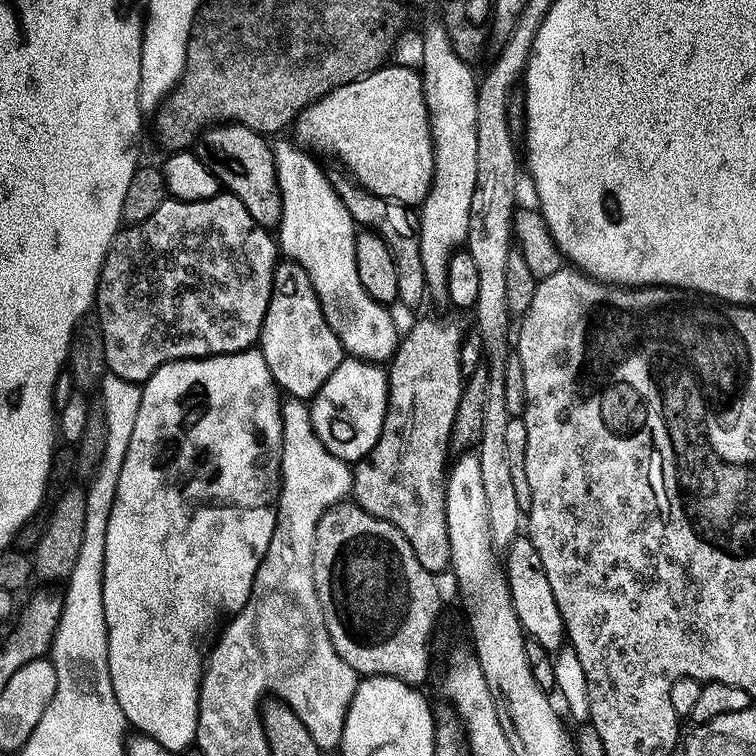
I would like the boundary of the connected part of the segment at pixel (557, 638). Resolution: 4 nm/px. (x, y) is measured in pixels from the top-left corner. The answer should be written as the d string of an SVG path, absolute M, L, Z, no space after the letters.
M526 534L515 536L502 556L502 575L508 584L508 593L514 614L518 614L518 622L525 637L539 642L542 647L553 654L566 644L566 633L562 614L554 602L554 590L550 590L550 578L546 578L546 566L542 566L542 558L538 550L534 550L534 542Z

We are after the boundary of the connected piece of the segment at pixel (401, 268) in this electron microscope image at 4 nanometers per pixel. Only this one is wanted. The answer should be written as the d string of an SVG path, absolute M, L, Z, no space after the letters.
M339 162L327 165L326 173L334 192L342 200L346 210L353 216L357 225L377 232L386 242L390 250L390 258L394 258L394 270L398 274L398 300L404 304L420 304L428 292L426 274L422 266L422 250L420 249L420 218L415 211L405 205L385 200L383 196L374 194L362 187L352 173Z

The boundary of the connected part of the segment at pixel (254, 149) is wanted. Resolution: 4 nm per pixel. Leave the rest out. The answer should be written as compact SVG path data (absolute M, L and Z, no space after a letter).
M214 124L196 138L196 157L220 181L231 195L236 196L250 210L250 218L263 228L272 230L280 222L280 190L276 183L272 144L263 135L241 124Z

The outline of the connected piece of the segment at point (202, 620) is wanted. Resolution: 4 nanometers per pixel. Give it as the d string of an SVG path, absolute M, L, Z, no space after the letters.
M256 346L248 348L245 352L204 356L201 360L175 360L161 366L142 385L138 419L134 422L134 434L130 434L130 450L126 450L122 474L118 474L118 490L114 506L110 510L110 522L106 526L102 610L106 614L108 627L110 682L114 682L114 694L118 698L118 706L122 706L124 719L131 727L132 724L136 727L133 729L139 735L154 738L158 746L166 746L166 750L173 754L183 753L185 748L193 747L198 726L200 676L204 673L206 649L214 633L221 627L222 621L235 616L242 610L242 606L246 606L250 590L254 586L254 574L258 574L258 566L270 546L270 538L274 538L284 437L281 407L282 400L276 385L272 383L266 358Z

